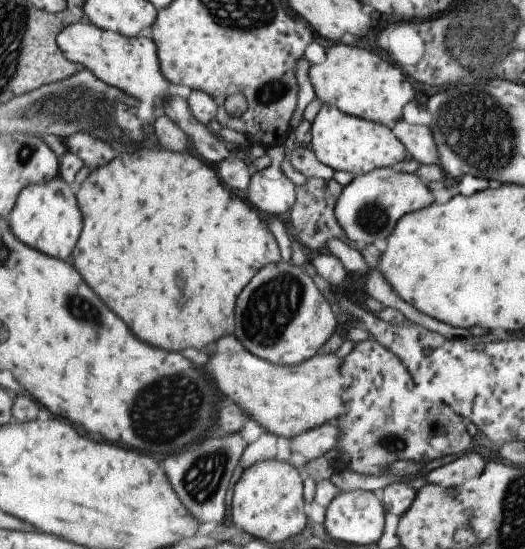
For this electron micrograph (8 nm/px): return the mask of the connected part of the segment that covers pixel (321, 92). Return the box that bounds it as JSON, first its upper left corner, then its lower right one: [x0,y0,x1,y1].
[308,44,416,127]

